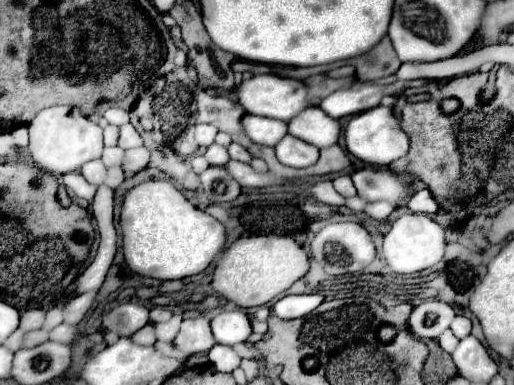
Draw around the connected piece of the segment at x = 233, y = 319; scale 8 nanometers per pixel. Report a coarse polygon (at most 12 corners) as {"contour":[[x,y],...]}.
{"contour":[[223,311],[211,321],[217,343],[237,345],[251,335],[245,311]]}

